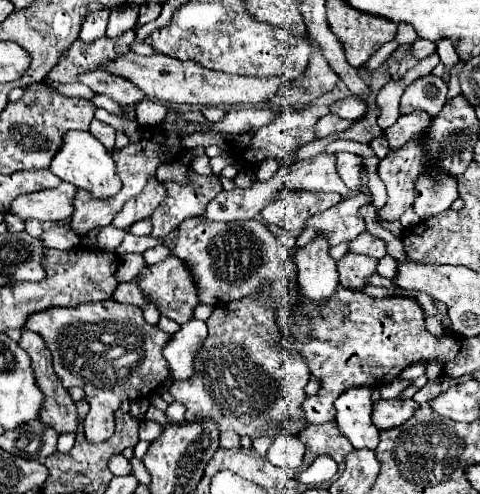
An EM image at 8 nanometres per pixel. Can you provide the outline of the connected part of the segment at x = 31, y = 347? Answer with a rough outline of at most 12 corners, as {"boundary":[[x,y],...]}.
{"boundary":[[22,331],[18,345],[32,357],[46,393],[40,421],[56,433],[76,433],[78,411],[54,373],[38,333]]}

